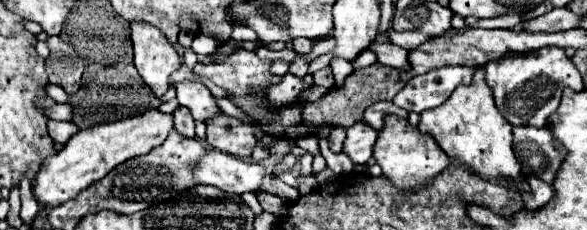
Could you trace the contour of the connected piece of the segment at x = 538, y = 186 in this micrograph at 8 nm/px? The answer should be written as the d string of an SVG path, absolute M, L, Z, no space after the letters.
M526 178L528 184L530 184L530 192L522 192L522 198L524 198L524 206L526 210L536 210L536 208L542 208L544 204L548 204L546 200L552 200L554 196L554 188L538 178Z

